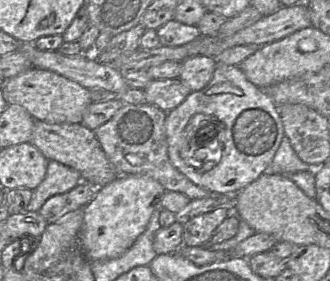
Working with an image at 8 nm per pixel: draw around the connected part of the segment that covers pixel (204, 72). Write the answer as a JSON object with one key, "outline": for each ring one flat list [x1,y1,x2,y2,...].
{"outline":[[204,55,188,57,181,63,178,78,191,92,203,89,211,80,217,66,213,57]]}

